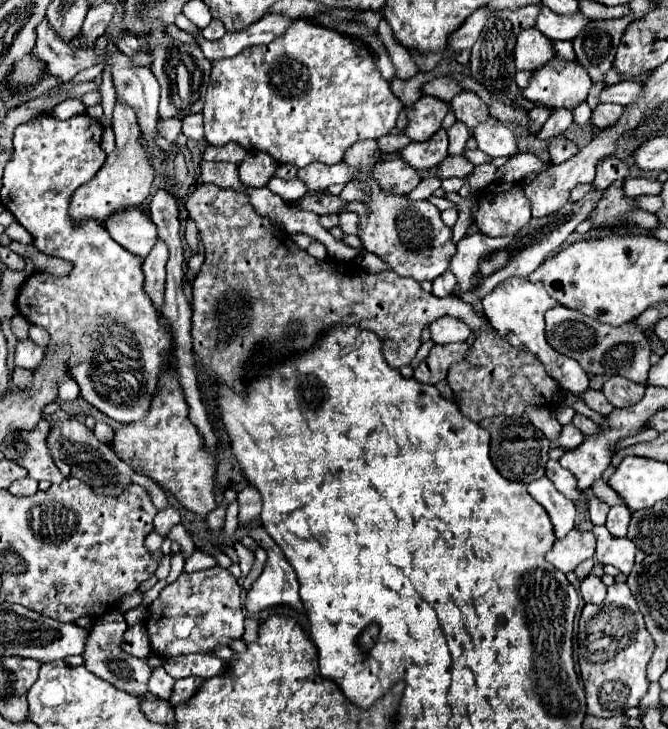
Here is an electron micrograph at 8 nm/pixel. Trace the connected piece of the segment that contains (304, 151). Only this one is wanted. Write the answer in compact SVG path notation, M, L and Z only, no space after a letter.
M295 20L285 36L263 46L243 48L241 54L233 58L213 62L203 110L205 140L211 146L237 142L245 150L267 152L279 164L295 164L297 168L311 162L337 164L351 144L389 134L401 110L401 100L391 92L369 48L359 38L319 26L311 20Z

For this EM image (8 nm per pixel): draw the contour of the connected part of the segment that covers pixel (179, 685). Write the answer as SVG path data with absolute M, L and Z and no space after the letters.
M189 676L189 678L183 678L183 680L177 680L175 682L175 694L171 696L171 706L179 706L179 704L185 704L197 690L199 686L203 684L203 678L195 678L195 676Z

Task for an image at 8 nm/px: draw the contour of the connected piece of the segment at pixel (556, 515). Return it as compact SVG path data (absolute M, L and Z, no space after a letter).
M543 476L541 480L535 480L533 484L527 484L527 492L547 510L555 538L563 538L569 530L575 526L575 504L573 500L565 498L553 482Z

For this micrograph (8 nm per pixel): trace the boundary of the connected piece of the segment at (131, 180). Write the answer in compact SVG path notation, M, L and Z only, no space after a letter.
M115 104L113 110L113 130L115 130L115 142L117 148L107 156L107 162L103 168L83 184L81 188L75 190L71 198L71 216L79 222L85 218L93 218L97 222L103 222L109 214L113 214L117 208L127 208L127 206L139 206L151 190L153 182L153 166L151 166L151 154L143 144L141 128L137 124L137 118L133 116L131 108L125 108L123 104Z

